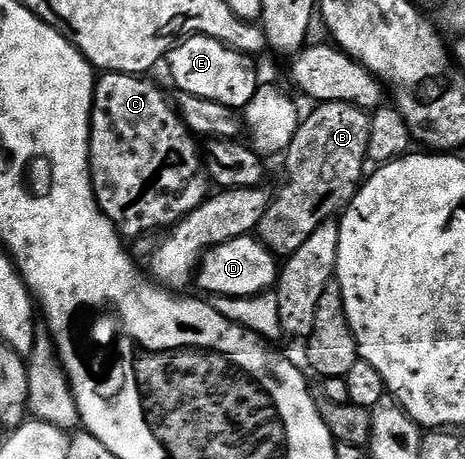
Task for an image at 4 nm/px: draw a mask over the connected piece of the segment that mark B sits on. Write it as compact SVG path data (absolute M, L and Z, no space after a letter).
M317 103L314 108L309 116L306 114L302 118L295 133L295 141L291 141L288 151L284 152L283 160L285 159L285 171L289 174L289 183L283 184L281 192L272 196L267 213L256 229L261 242L278 257L295 254L299 245L303 245L303 241L307 241L307 237L311 237L315 229L336 220L357 196L357 189L366 174L370 116L353 103Z

